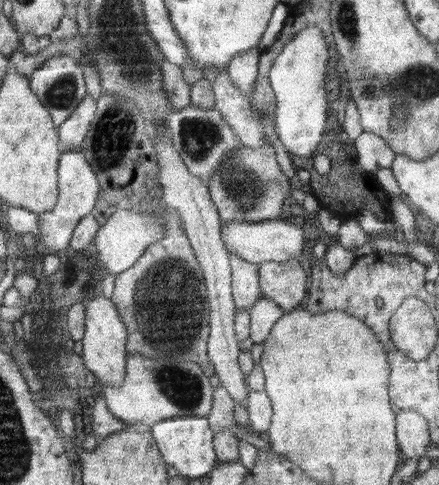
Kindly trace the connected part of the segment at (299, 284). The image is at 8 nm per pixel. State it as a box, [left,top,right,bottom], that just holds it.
[258,259,308,313]

